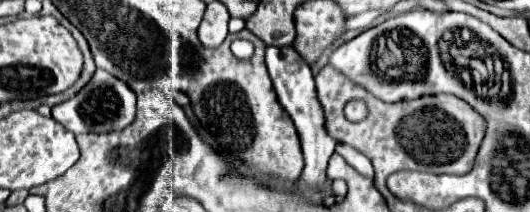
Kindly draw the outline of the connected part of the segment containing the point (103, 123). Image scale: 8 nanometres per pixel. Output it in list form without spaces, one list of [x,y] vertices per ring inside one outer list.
[[[97,70],[91,82],[69,102],[53,106],[53,118],[73,134],[109,134],[127,128],[135,120],[135,92],[119,78]]]

